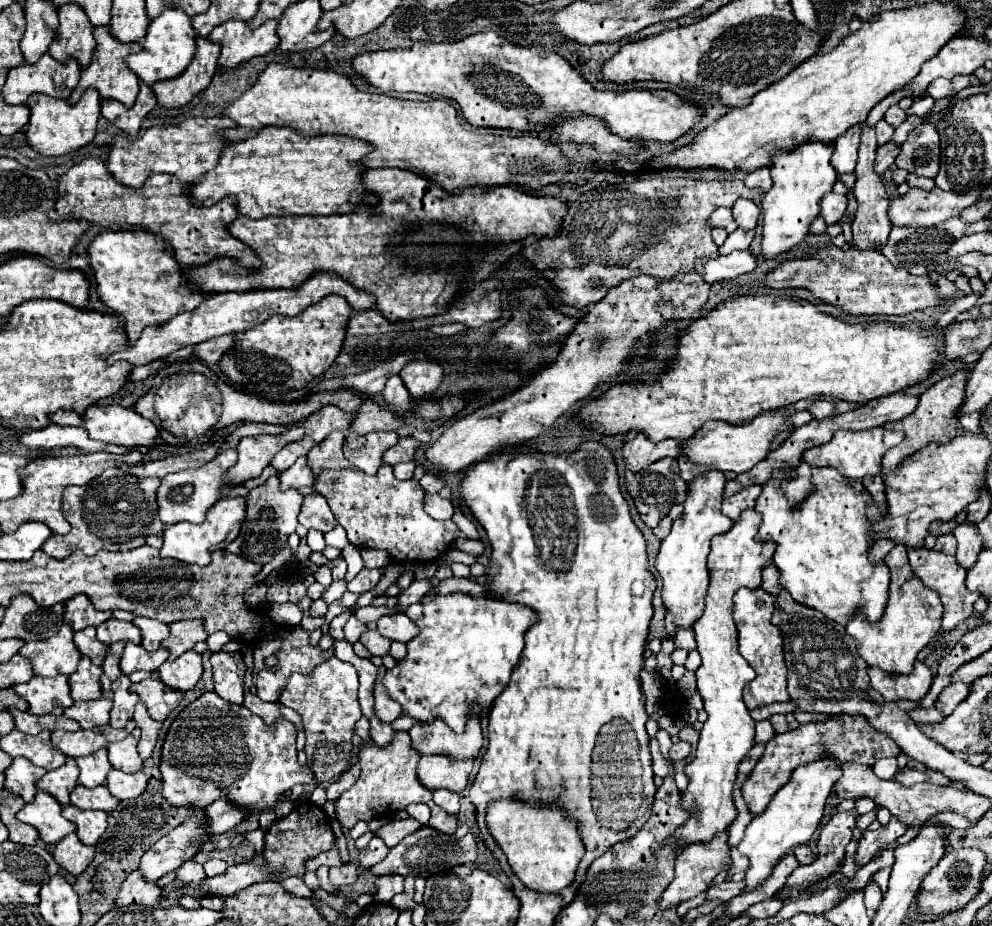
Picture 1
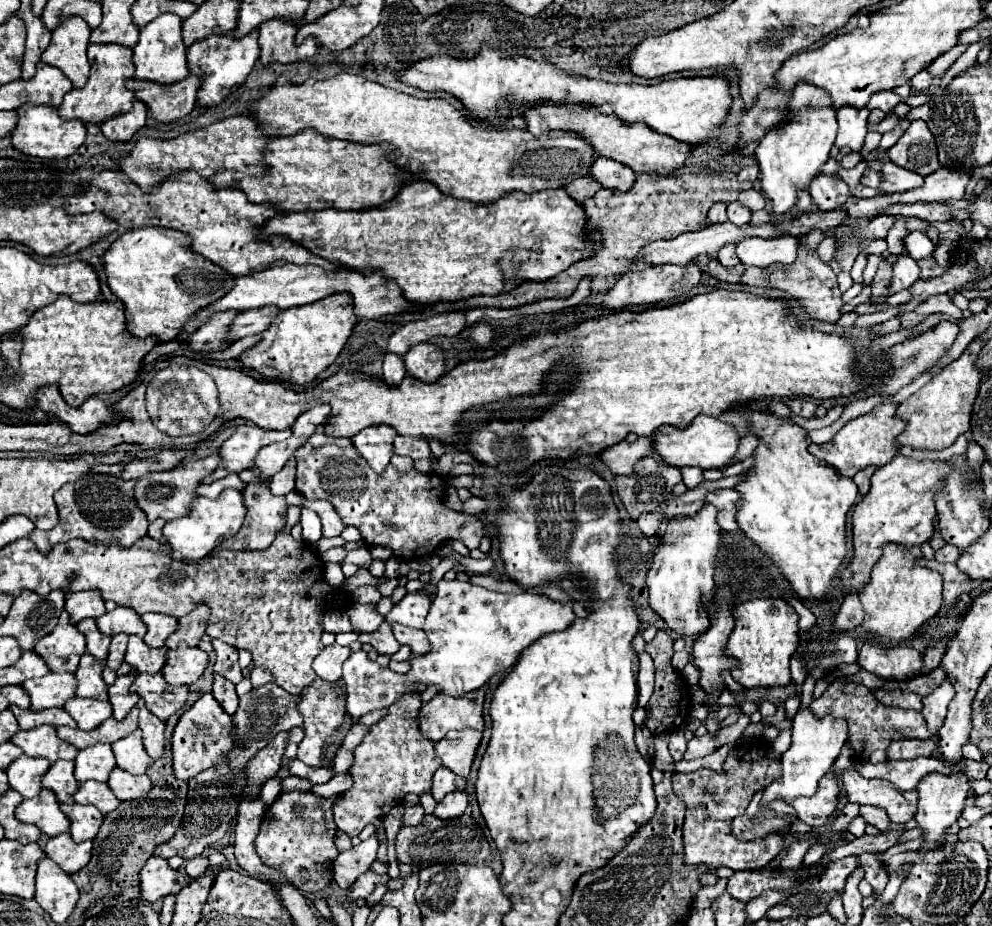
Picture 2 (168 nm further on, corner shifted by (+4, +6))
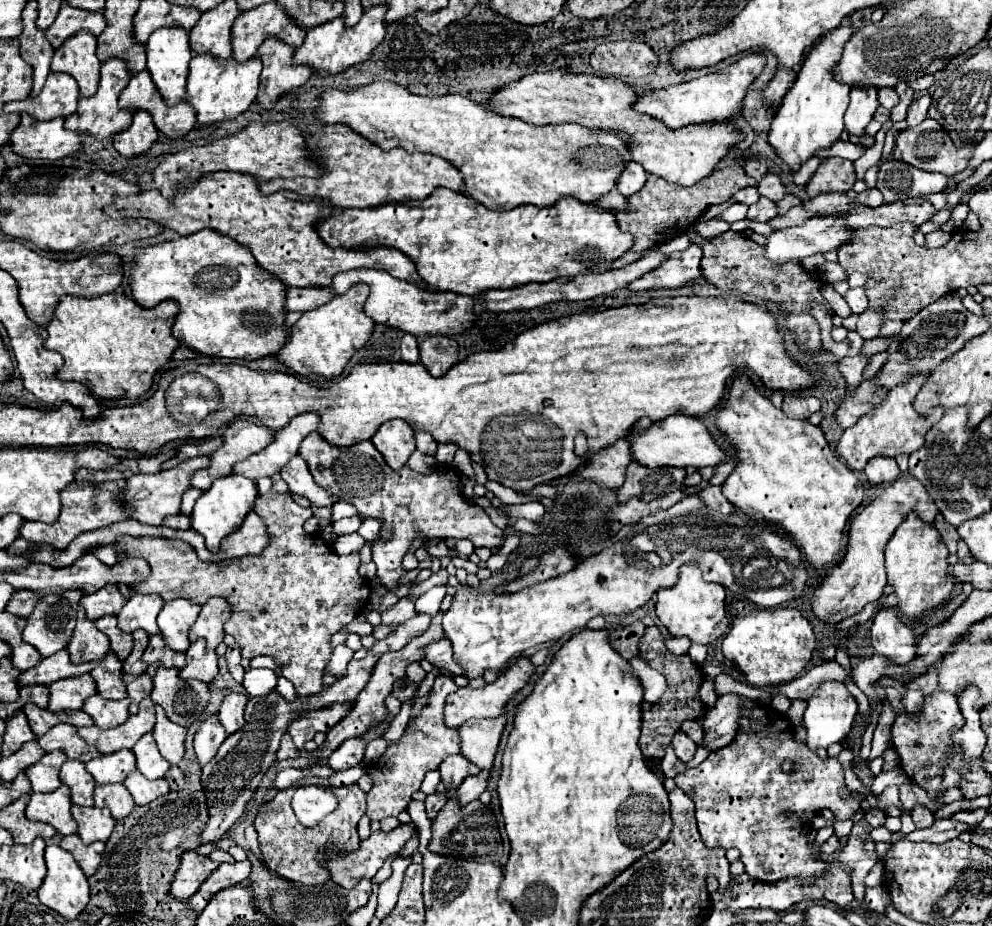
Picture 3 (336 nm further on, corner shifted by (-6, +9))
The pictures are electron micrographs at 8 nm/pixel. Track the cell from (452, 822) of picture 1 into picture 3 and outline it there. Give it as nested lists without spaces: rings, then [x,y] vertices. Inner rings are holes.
[[[479,772],[477,776],[465,778],[465,782],[457,788],[459,802],[465,806],[465,804],[477,800],[479,794],[485,792],[485,788],[487,788],[487,778],[489,778],[489,772]]]

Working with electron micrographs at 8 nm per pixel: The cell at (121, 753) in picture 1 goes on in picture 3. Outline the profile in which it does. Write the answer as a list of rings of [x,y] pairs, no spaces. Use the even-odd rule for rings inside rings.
[[[147,732],[143,738],[139,738],[139,742],[131,748],[135,758],[137,758],[137,770],[147,776],[149,780],[157,780],[163,778],[169,770],[167,760],[159,754],[155,738],[151,732]]]

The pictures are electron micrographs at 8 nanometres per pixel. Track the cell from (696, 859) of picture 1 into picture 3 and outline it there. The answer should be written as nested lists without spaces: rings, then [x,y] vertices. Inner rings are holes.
[[[745,700],[743,716],[739,718],[739,730],[731,744],[711,752],[699,766],[685,770],[683,774],[675,776],[675,784],[685,790],[685,794],[695,802],[695,818],[699,826],[701,840],[707,848],[737,848],[741,852],[741,862],[745,864],[745,872],[751,878],[763,882],[775,882],[787,876],[819,876],[827,870],[817,856],[811,856],[807,846],[807,832],[811,828],[811,818],[819,810],[830,809],[837,821],[853,818],[861,804],[859,800],[849,794],[845,800],[841,798],[841,790],[845,786],[845,770],[836,757],[826,760],[811,754],[801,742],[795,742],[793,724],[787,720],[785,714],[771,710],[769,706],[751,704]],[[785,760],[793,760],[793,772],[783,772],[781,766]]]

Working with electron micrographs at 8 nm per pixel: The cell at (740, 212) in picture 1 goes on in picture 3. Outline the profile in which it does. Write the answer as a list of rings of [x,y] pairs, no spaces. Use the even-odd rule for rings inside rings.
[[[767,172],[763,176],[763,180],[759,182],[757,190],[759,190],[761,196],[765,196],[765,198],[769,198],[773,202],[779,202],[785,196],[785,188],[781,184],[781,178],[777,174],[771,174],[771,172]]]

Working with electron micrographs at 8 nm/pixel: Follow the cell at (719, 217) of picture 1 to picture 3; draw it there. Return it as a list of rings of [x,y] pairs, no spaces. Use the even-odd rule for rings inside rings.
[[[759,198],[759,202],[751,204],[749,212],[747,212],[747,218],[749,220],[757,220],[757,222],[767,222],[767,220],[771,220],[775,216],[777,216],[775,202],[771,202],[767,198]]]

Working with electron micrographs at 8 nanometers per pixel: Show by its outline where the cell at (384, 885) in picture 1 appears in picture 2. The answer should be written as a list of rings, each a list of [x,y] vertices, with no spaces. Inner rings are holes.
[[[367,871],[367,873],[363,873],[353,885],[351,885],[351,889],[349,889],[349,893],[347,893],[347,901],[357,901],[357,899],[365,899],[373,889],[375,889],[375,885],[379,885],[379,883],[385,883],[387,881],[387,875],[375,875],[373,871]]]

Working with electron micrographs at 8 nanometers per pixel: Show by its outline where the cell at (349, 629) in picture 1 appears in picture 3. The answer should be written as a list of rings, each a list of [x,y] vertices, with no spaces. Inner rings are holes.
[[[411,596],[401,598],[397,604],[393,604],[387,610],[381,612],[381,624],[385,624],[385,626],[389,626],[389,624],[401,624],[401,622],[413,618],[417,614],[413,604],[415,604],[415,600]]]

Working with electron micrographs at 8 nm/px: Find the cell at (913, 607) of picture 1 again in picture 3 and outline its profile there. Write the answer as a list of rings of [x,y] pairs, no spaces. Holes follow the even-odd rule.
[[[909,514],[905,522],[895,530],[893,538],[887,542],[885,548],[885,568],[887,578],[897,596],[895,612],[917,618],[927,610],[937,608],[939,604],[949,600],[953,590],[953,578],[947,574],[947,548],[935,530],[935,526],[921,522],[915,514]]]

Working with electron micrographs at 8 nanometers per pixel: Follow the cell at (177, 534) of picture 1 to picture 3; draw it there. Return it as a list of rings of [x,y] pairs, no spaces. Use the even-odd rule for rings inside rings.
[[[225,476],[225,478],[219,478],[213,482],[213,486],[203,492],[199,496],[199,500],[195,502],[195,508],[193,508],[193,514],[189,516],[191,518],[191,530],[199,532],[203,538],[205,538],[205,544],[211,552],[217,552],[219,550],[219,542],[229,536],[231,532],[235,532],[241,524],[243,524],[243,518],[247,516],[247,512],[253,508],[253,502],[257,498],[257,486],[253,480],[245,478],[245,476]]]

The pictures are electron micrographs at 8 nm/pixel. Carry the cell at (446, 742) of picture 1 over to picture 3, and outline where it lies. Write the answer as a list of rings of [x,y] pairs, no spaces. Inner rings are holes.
[[[519,658],[517,666],[509,668],[507,672],[503,672],[495,682],[487,684],[485,688],[479,690],[471,690],[471,688],[459,688],[457,692],[447,696],[447,704],[445,704],[445,724],[449,728],[459,728],[463,722],[467,722],[469,718],[497,718],[503,714],[503,706],[507,704],[507,700],[511,698],[513,692],[521,690],[529,676],[533,674],[533,664],[527,658]]]

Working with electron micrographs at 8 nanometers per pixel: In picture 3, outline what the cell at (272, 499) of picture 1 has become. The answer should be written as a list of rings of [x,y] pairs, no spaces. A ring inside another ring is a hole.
[[[251,510],[247,514],[243,526],[239,530],[235,530],[235,534],[229,534],[227,538],[223,538],[221,550],[217,554],[207,552],[203,544],[197,546],[197,554],[203,560],[223,562],[223,560],[241,558],[241,556],[247,556],[247,554],[261,554],[267,548],[267,542],[269,542],[267,526],[265,526],[263,518],[255,510]]]

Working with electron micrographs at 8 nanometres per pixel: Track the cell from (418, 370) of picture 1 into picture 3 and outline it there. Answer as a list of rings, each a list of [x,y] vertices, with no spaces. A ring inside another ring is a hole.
[[[427,336],[419,344],[421,364],[431,376],[443,376],[453,364],[457,364],[457,342],[447,336]]]

